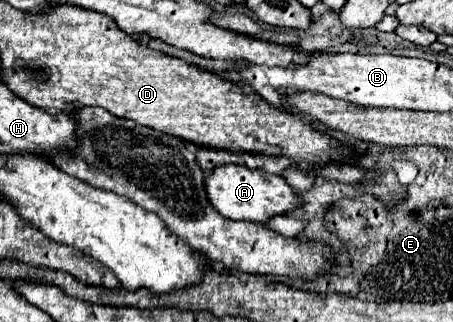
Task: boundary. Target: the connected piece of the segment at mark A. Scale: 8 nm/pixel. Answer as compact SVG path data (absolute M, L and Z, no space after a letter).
M238 164L216 166L212 174L204 178L204 188L206 188L208 202L214 206L214 210L230 220L266 222L268 218L290 212L300 204L300 198L296 198L294 190L286 184L282 176L268 174L262 170L250 170Z

